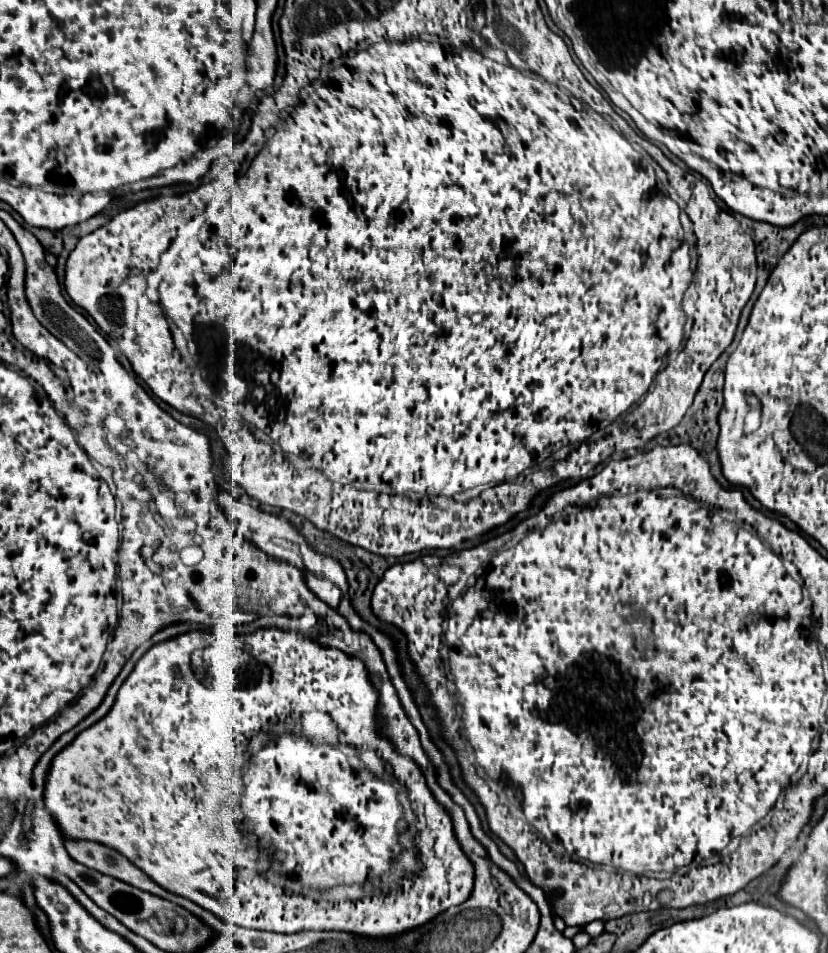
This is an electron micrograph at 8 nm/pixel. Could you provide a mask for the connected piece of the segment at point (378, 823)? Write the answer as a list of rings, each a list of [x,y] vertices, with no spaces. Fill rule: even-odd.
[[[272,627],[272,629],[260,629],[260,631],[256,631],[256,633],[252,633],[252,635],[246,635],[246,647],[244,647],[244,653],[242,653],[242,651],[240,651],[240,659],[236,659],[236,661],[238,661],[238,663],[236,663],[236,667],[234,667],[234,669],[232,669],[232,679],[234,679],[234,681],[232,681],[232,683],[204,683],[204,681],[200,681],[200,675],[192,675],[192,667],[188,667],[188,633],[186,633],[186,635],[180,635],[180,637],[174,637],[174,639],[168,639],[168,641],[164,641],[164,643],[158,643],[158,645],[154,645],[154,647],[152,647],[152,649],[150,649],[150,651],[148,651],[148,653],[146,653],[146,655],[144,655],[144,657],[142,657],[142,659],[140,659],[140,661],[138,661],[138,663],[136,663],[136,667],[134,667],[134,671],[132,671],[132,675],[128,675],[128,679],[126,679],[126,681],[124,681],[124,685],[122,685],[122,687],[120,687],[120,691],[118,691],[118,697],[116,697],[116,703],[114,703],[114,705],[112,705],[112,711],[108,711],[108,715],[106,715],[106,717],[104,717],[104,719],[100,719],[100,721],[98,721],[98,723],[96,723],[96,725],[92,725],[92,727],[88,727],[88,729],[86,729],[86,731],[82,731],[82,733],[80,733],[80,735],[78,735],[78,737],[76,737],[76,739],[74,739],[74,741],[72,741],[72,743],[70,743],[70,745],[68,745],[68,747],[64,747],[64,749],[62,749],[62,751],[60,751],[60,753],[58,753],[58,755],[56,755],[56,757],[54,757],[54,761],[52,761],[52,767],[50,767],[50,771],[48,771],[48,779],[46,779],[46,791],[44,791],[44,803],[46,803],[46,809],[48,809],[48,811],[50,811],[50,813],[52,813],[52,815],[54,815],[54,819],[56,819],[56,821],[58,821],[58,823],[60,823],[60,829],[62,829],[62,833],[64,833],[64,835],[66,835],[66,837],[72,837],[72,839],[88,839],[88,841],[98,841],[98,843],[104,843],[104,845],[108,845],[108,847],[112,847],[112,849],[122,849],[122,855],[126,855],[126,857],[128,857],[128,859],[132,859],[132,863],[136,863],[136,865],[138,865],[138,867],[140,867],[140,869],[142,869],[142,871],[144,871],[144,873],[146,873],[146,875],[148,875],[148,877],[150,877],[150,879],[152,879],[152,881],[156,881],[156,883],[158,883],[158,885],[160,885],[160,887],[164,887],[164,889],[166,889],[166,891],[172,891],[172,893],[176,893],[176,895],[182,895],[182,897],[186,897],[186,899],[190,899],[190,901],[194,901],[194,903],[198,903],[198,905],[200,905],[200,907],[204,907],[204,909],[208,909],[208,911],[212,911],[212,913],[214,913],[214,915],[218,915],[218,917],[220,917],[220,919],[224,919],[224,921],[226,921],[226,923],[230,923],[230,925],[238,925],[238,927],[246,927],[246,929],[262,929],[262,931],[274,931],[274,933],[298,933],[298,931],[332,931],[332,929],[336,929],[336,931],[350,931],[350,933],[358,933],[358,935],[368,935],[368,937],[384,937],[384,935],[398,935],[398,933],[402,933],[402,931],[408,931],[408,929],[412,929],[412,927],[418,927],[418,925],[422,925],[422,923],[426,923],[426,921],[430,921],[430,917],[436,917],[436,915],[438,915],[438,913],[440,913],[440,911],[446,911],[446,909],[448,909],[448,907],[454,907],[454,905],[460,905],[460,903],[464,903],[464,901],[466,901],[466,899],[468,899],[468,897],[470,897],[470,893],[472,893],[472,881],[474,881],[474,867],[472,867],[472,863],[470,863],[470,861],[468,861],[468,857],[466,857],[466,855],[464,855],[464,851],[462,851],[462,849],[460,849],[460,845],[458,845],[458,841],[456,841],[456,837],[454,837],[454,831],[452,831],[452,821],[450,821],[450,817],[448,817],[448,813],[446,813],[446,811],[444,811],[444,807],[440,807],[440,805],[438,805],[438,803],[436,803],[436,801],[434,801],[434,799],[432,799],[432,793],[430,793],[430,791],[428,791],[428,787],[426,787],[426,783],[424,783],[424,777],[422,777],[422,773],[420,773],[420,769],[418,769],[418,765],[416,765],[416,763],[412,763],[412,759],[408,759],[408,757],[402,757],[402,755],[396,755],[396,753],[394,753],[394,751],[392,751],[392,745],[390,745],[390,743],[388,743],[388,741],[386,741],[386,739],[380,739],[380,735],[376,735],[376,727],[378,727],[378,725],[376,725],[376,719],[374,719],[374,713],[376,713],[376,703],[378,703],[378,693],[376,693],[376,689],[374,689],[374,687],[372,687],[372,683],[370,683],[370,679],[368,679],[368,675],[366,675],[366,669],[364,669],[364,663],[362,663],[362,661],[360,661],[360,659],[354,659],[354,657],[348,657],[348,655],[344,655],[344,653],[342,653],[342,651],[338,651],[338,649],[328,649],[328,647],[320,647],[320,645],[318,645],[318,643],[312,643],[312,641],[310,641],[310,639],[304,639],[304,637],[300,637],[300,635],[296,635],[296,633],[286,633],[286,631],[280,631],[280,629],[274,629],[274,627]],[[313,709],[318,709],[318,711],[324,711],[324,713],[328,713],[328,715],[330,715],[330,717],[332,717],[332,721],[334,721],[334,723],[336,723],[336,727],[338,727],[338,741],[340,741],[340,743],[344,743],[344,745],[352,745],[352,747],[356,747],[356,749],[358,749],[358,751],[374,751],[374,753],[378,753],[378,757],[382,757],[382,759],[384,759],[384,761],[388,761],[388,765],[390,765],[390,771],[392,771],[392,775],[394,775],[394,777],[396,777],[396,779],[398,779],[398,783],[400,783],[400,785],[402,785],[402,787],[404,787],[404,789],[406,789],[406,793],[408,793],[408,797],[410,797],[410,801],[412,801],[412,809],[414,809],[414,813],[416,813],[416,823],[414,823],[414,825],[416,825],[416,835],[414,835],[414,837],[412,837],[412,845],[414,845],[414,847],[416,847],[416,851],[418,851],[418,873],[416,873],[416,875],[412,875],[412,877],[406,877],[406,879],[402,879],[402,881],[398,881],[398,885],[400,885],[400,887],[402,887],[402,889],[400,889],[400,891],[390,891],[390,893],[382,893],[382,889],[380,889],[380,887],[376,887],[376,889],[374,889],[374,893],[370,893],[370,895],[364,895],[364,897],[360,897],[360,899],[356,899],[356,901],[350,901],[350,899],[344,899],[344,901],[334,901],[334,899],[332,899],[332,897],[330,897],[330,893],[326,893],[326,891],[327,891],[327,890],[330,890],[330,889],[332,889],[332,888],[334,888],[334,887],[336,887],[336,885],[342,885],[342,883],[356,883],[356,885],[366,885],[366,881],[368,881],[368,879],[370,879],[370,877],[372,877],[372,879],[378,879],[378,877],[380,877],[380,875],[382,875],[382,873],[384,873],[384,871],[386,871],[386,869],[388,869],[388,847],[394,847],[394,837],[398,837],[398,835],[400,835],[400,833],[402,833],[402,831],[404,831],[404,817],[402,817],[402,807],[400,807],[400,805],[396,805],[396,789],[394,789],[394,781],[392,781],[392,777],[384,777],[384,779],[380,779],[380,777],[374,777],[374,775],[372,775],[372,773],[368,773],[368,771],[366,771],[366,769],[364,769],[364,765],[362,765],[362,763],[360,763],[360,753],[356,753],[356,749],[352,749],[352,747],[340,747],[340,749],[336,749],[336,747],[332,747],[332,745],[324,745],[324,747],[312,747],[312,745],[308,745],[308,743],[304,743],[304,741],[294,741],[294,739],[292,739],[292,737],[288,737],[288,735],[280,735],[280,734],[282,734],[282,733],[283,733],[283,731],[284,731],[284,732],[285,732],[285,726],[287,726],[287,725],[288,725],[288,724],[290,724],[290,725],[292,725],[292,723],[293,723],[293,721],[294,721],[294,719],[298,719],[298,715],[300,715],[300,713],[306,713],[306,711],[311,711],[311,710],[313,710]],[[270,721],[274,721],[274,727],[276,727],[276,733],[278,733],[278,735],[280,735],[280,737],[278,737],[278,741],[276,741],[276,743],[278,743],[278,745],[274,745],[274,743],[272,743],[272,745],[266,745],[266,747],[264,747],[264,749],[256,749],[256,745],[254,745],[254,747],[250,747],[250,743],[252,743],[252,739],[254,739],[254,737],[256,737],[256,735],[258,735],[258,733],[260,733],[260,731],[268,731],[268,723],[270,723]],[[248,833],[254,833],[254,835],[258,835],[258,841],[254,841],[254,839],[252,839],[252,837],[250,837],[250,835],[248,835]],[[260,839],[264,839],[264,843],[268,843],[268,847],[272,847],[272,851],[274,851],[274,855],[280,855],[280,851],[284,851],[284,859],[278,859],[278,863],[280,863],[280,865],[282,865],[282,870],[283,870],[283,871],[280,871],[280,875],[287,875],[287,873],[286,873],[286,872],[288,872],[288,870],[292,870],[292,871],[294,871],[294,873],[296,873],[296,875],[298,875],[298,877],[300,877],[300,879],[298,879],[298,881],[296,881],[296,883],[298,883],[298,885],[294,885],[294,881],[286,881],[286,879],[282,879],[282,877],[280,877],[280,879],[276,879],[276,881],[270,881],[270,879],[266,879],[266,873],[268,873],[268,871],[270,871],[270,869],[272,869],[272,851],[266,851],[266,849],[264,849],[264,845],[262,845],[262,841],[260,841]]]

